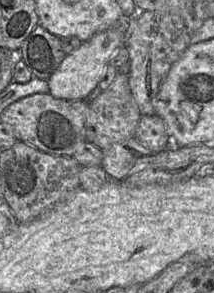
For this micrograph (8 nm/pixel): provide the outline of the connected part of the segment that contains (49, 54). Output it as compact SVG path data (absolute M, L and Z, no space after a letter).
M38 24L23 41L16 58L23 60L34 77L48 80L66 57L61 38Z

